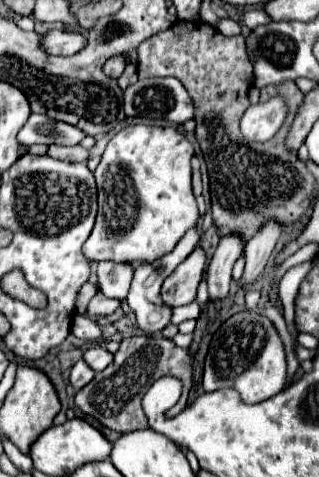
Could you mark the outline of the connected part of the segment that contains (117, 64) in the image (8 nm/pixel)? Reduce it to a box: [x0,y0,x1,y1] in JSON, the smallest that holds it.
[103,55,127,79]

